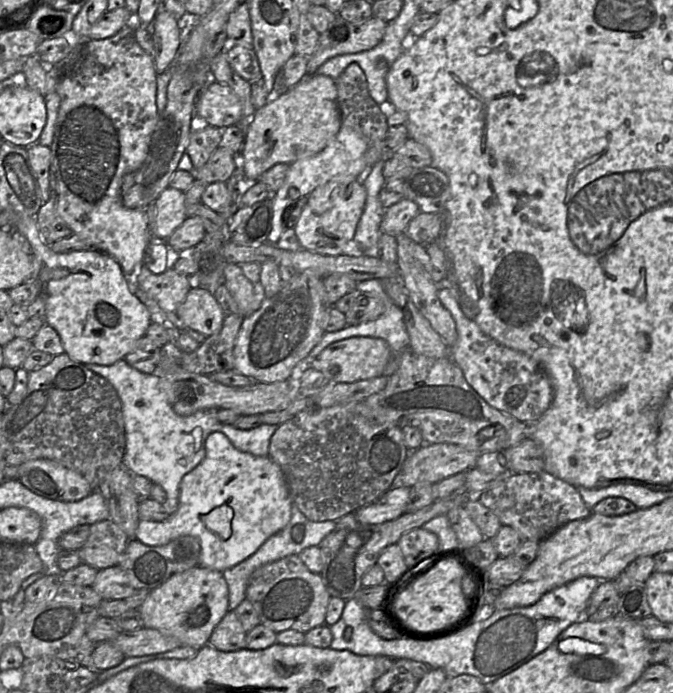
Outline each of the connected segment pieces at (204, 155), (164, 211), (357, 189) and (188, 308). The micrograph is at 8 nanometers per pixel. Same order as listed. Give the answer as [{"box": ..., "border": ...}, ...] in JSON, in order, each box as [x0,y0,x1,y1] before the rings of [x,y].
[{"box":[186,125,222,169],"border":[[[209,125],[203,129],[191,131],[186,153],[189,154],[194,169],[199,169],[207,163],[219,147],[221,139],[222,129],[214,126]]]},{"box":[151,187,187,240],"border":[[[167,187],[154,202],[154,208],[156,217],[151,226],[151,238],[167,240],[187,218],[185,193]]]},{"box":[294,179,366,255],"border":[[[361,179],[349,183],[330,181],[316,188],[308,195],[308,201],[294,227],[301,249],[322,255],[342,255],[343,247],[354,240],[366,196]]]},{"box":[175,288,223,336],"border":[[[191,288],[175,315],[183,327],[204,336],[217,334],[223,324],[223,312],[214,296],[204,288]]]}]

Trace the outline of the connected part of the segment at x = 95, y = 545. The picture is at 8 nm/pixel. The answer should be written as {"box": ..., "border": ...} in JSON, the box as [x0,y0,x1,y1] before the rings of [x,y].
{"box":[78,519,130,570],"border":[[[110,519],[90,525],[90,534],[78,552],[82,564],[97,570],[118,564],[130,538]]]}

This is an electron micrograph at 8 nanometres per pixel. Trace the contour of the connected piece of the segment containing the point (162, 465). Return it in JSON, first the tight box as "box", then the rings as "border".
{"box":[82,359,279,515],"border":[[[123,359],[108,366],[82,365],[105,378],[116,390],[122,405],[126,439],[122,464],[133,475],[144,476],[164,489],[167,499],[162,505],[169,515],[178,508],[182,477],[205,458],[205,442],[210,434],[222,433],[239,451],[259,457],[269,455],[270,440],[279,425],[260,424],[249,430],[237,429],[218,421],[219,409],[206,409],[189,416],[180,416],[173,411],[168,401],[165,380],[161,377],[142,373]]]}

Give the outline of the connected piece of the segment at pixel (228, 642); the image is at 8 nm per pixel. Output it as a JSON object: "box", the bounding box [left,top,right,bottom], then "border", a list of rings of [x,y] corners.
{"box":[208,610,247,652],"border":[[[234,610],[228,611],[213,629],[208,644],[217,650],[233,652],[245,647],[247,632]]]}

